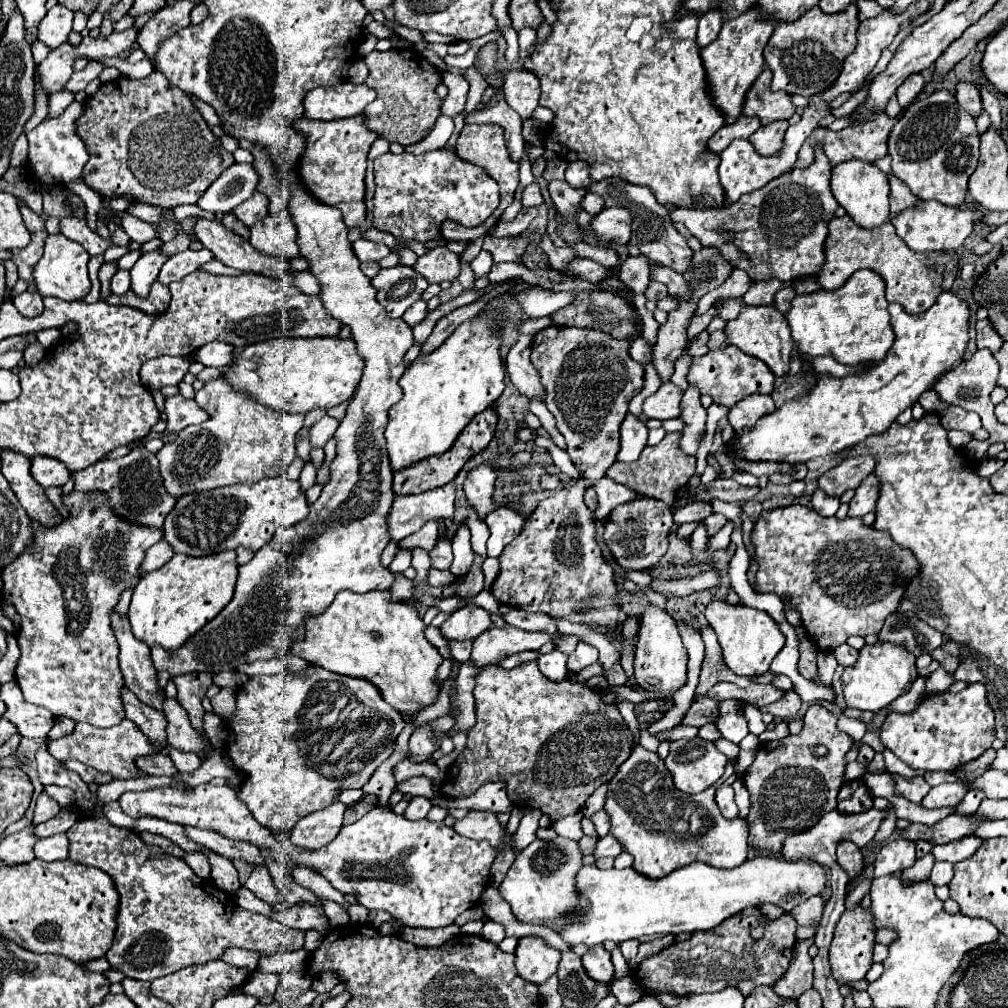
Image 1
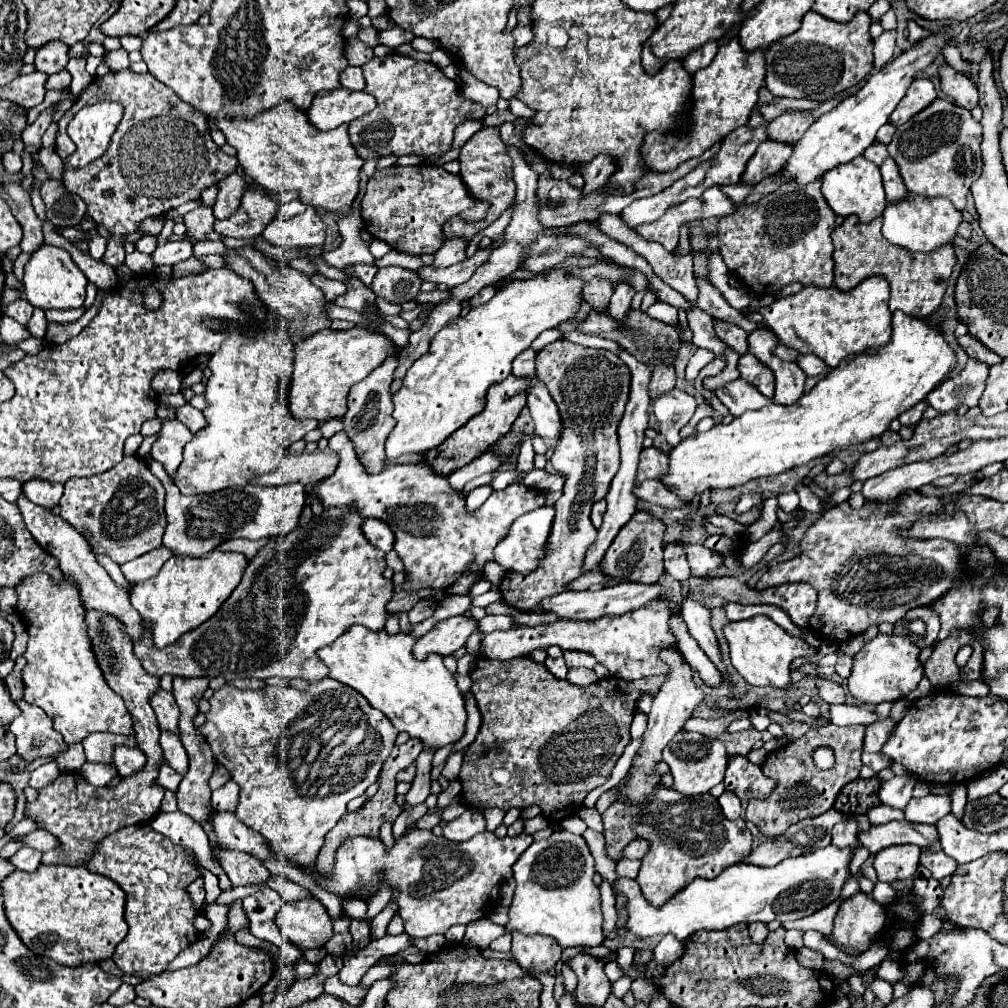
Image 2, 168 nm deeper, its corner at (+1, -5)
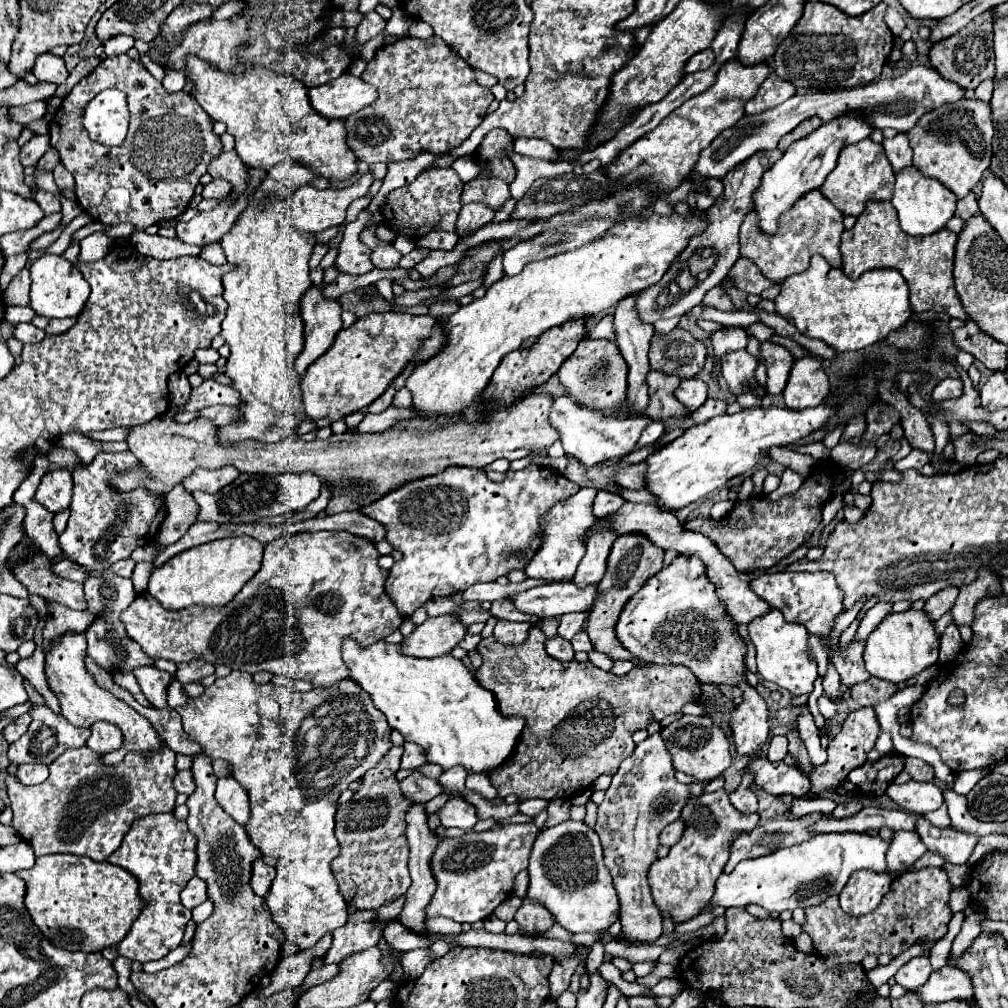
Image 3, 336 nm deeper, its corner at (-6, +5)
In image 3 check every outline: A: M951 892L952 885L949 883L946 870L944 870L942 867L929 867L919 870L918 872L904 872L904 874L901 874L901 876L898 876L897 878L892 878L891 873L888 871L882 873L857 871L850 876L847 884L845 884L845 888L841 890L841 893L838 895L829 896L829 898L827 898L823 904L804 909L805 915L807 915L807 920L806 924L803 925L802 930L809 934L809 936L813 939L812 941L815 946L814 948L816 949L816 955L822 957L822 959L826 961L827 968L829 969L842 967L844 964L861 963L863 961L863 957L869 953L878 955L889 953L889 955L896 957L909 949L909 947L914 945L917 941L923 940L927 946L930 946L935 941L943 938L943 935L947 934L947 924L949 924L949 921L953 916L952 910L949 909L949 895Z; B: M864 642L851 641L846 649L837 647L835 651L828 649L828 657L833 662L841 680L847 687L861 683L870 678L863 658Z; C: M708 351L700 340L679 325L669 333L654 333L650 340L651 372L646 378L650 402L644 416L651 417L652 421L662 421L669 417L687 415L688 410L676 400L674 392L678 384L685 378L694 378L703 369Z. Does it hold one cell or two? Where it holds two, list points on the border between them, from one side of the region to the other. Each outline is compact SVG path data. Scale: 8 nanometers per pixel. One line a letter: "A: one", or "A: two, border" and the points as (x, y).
A: two, border (894, 878), (876, 908), (862, 915), (847, 914), (840, 907), (837, 899), (838, 895)
B: one
C: two, border (652, 369), (675, 373), (681, 379)

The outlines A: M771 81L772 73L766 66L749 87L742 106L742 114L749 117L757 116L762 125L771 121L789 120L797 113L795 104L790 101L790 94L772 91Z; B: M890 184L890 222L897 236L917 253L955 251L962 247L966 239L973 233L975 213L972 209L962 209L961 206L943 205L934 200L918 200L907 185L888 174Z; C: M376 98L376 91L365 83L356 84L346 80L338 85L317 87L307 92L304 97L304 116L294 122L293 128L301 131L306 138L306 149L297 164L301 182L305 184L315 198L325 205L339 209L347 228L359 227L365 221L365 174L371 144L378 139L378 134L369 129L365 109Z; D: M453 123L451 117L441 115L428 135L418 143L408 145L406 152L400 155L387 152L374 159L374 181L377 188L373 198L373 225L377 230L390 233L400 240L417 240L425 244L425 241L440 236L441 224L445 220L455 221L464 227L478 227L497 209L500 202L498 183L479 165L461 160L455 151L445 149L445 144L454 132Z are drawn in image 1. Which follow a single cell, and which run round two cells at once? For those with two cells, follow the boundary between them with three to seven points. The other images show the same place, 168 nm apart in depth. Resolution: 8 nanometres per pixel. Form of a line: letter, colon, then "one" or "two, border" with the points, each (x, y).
A: one
B: two, border (917, 199), (909, 207), (890, 218)
C: two, border (363, 114), (331, 120), (316, 120), (303, 116)
D: two, border (444, 147), (434, 148), (418, 154), (407, 151)

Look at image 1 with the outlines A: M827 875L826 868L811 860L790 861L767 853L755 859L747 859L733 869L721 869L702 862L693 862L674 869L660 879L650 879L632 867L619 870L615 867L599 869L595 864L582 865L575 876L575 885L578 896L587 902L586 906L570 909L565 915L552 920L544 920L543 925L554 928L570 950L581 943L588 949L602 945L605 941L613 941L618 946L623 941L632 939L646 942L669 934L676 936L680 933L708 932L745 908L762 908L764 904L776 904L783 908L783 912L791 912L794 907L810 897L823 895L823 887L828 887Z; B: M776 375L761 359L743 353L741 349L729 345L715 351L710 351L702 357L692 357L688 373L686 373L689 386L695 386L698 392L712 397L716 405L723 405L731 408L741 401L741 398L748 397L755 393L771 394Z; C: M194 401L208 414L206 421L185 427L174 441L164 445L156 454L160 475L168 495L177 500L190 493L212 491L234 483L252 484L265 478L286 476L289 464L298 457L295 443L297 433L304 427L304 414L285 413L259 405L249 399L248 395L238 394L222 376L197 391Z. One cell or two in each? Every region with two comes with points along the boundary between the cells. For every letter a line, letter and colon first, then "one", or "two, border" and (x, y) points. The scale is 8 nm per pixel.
A: one
B: one
C: one

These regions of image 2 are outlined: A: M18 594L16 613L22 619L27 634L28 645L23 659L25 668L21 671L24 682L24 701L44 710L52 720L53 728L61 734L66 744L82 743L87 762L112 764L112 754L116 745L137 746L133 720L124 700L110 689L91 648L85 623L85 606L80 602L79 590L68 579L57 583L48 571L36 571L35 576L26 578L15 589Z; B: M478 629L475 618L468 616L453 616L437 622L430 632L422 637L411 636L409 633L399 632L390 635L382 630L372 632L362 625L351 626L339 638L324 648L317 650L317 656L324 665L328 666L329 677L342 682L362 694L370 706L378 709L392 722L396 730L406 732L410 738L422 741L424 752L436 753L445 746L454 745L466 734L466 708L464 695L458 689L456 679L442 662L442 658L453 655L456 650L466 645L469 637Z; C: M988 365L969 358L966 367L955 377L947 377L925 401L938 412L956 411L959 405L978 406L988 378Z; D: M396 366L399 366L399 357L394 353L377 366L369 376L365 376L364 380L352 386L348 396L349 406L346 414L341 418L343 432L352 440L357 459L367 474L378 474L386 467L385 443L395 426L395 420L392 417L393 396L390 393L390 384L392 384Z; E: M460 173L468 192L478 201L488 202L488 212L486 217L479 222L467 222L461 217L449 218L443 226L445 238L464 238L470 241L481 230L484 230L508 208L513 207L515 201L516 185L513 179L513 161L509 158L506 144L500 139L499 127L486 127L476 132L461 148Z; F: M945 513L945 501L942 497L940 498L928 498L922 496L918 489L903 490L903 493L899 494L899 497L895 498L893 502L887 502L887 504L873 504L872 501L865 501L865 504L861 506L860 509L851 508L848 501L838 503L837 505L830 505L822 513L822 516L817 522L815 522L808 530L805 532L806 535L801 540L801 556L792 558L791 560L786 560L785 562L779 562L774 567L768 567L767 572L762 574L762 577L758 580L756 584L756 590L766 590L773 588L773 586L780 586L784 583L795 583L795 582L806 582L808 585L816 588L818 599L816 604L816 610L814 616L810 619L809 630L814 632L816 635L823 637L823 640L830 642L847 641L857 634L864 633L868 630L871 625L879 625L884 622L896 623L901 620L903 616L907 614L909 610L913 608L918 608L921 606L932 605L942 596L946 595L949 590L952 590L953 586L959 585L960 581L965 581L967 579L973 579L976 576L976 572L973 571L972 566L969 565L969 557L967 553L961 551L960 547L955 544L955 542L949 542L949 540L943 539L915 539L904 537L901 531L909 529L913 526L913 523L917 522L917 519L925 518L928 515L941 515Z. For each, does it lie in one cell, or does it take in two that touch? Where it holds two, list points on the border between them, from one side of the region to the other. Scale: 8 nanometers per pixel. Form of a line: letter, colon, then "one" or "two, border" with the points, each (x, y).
A: two, border (134, 735), (96, 731), (90, 733), (82, 742)
B: two, border (417, 639), (411, 648), (411, 653), (416, 658), (423, 658), (432, 653), (442, 657)
C: one
D: one
E: one
F: one

